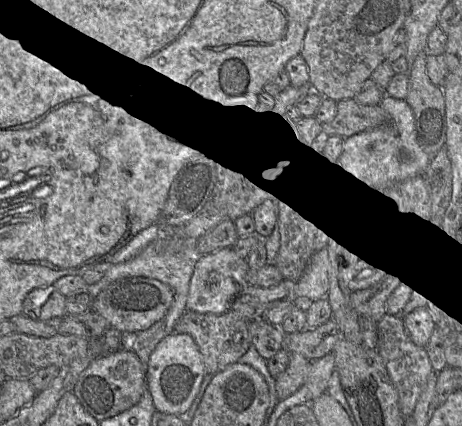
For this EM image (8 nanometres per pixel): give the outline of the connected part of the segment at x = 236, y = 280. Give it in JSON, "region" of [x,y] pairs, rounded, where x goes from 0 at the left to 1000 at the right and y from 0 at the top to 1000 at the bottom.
{"region":[[[489,580],[433,601],[413,650],[403,725],[429,735],[463,737],[481,737],[498,728],[515,676],[526,683],[539,669],[539,634],[535,608],[515,601],[504,580]]]}

